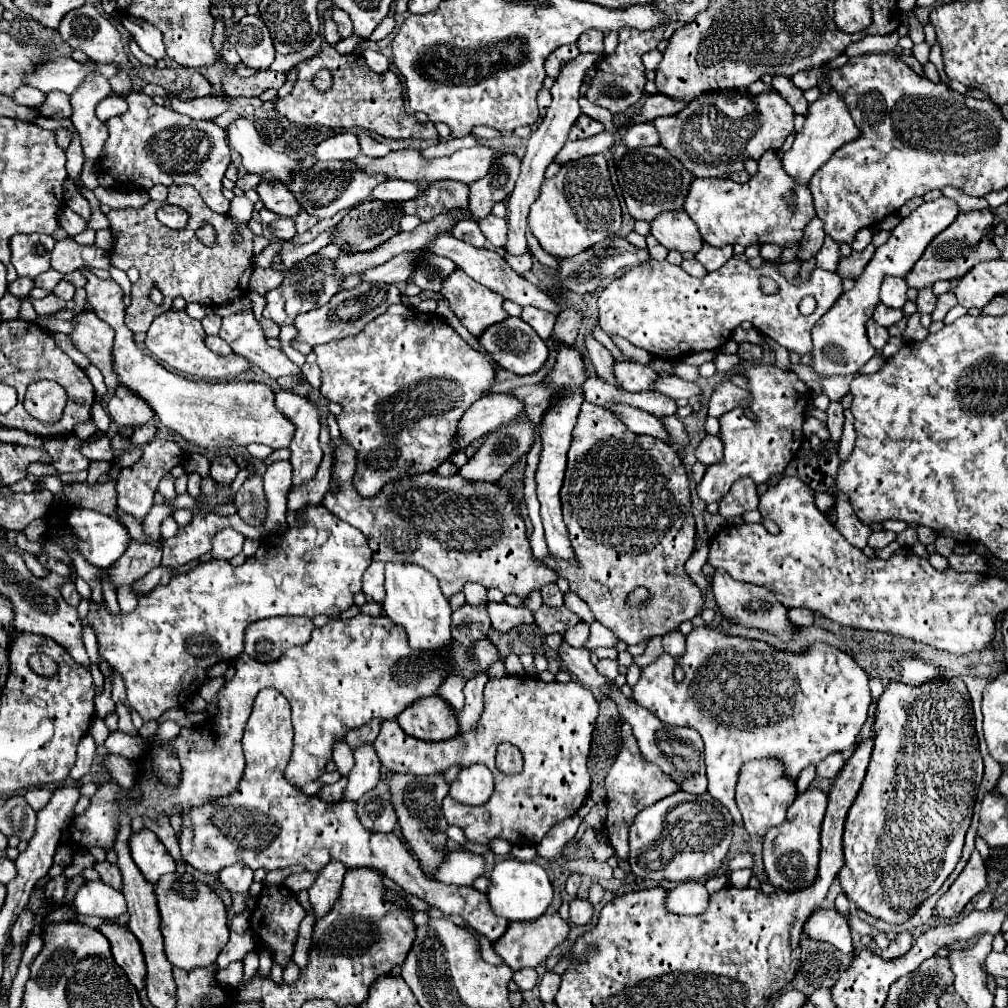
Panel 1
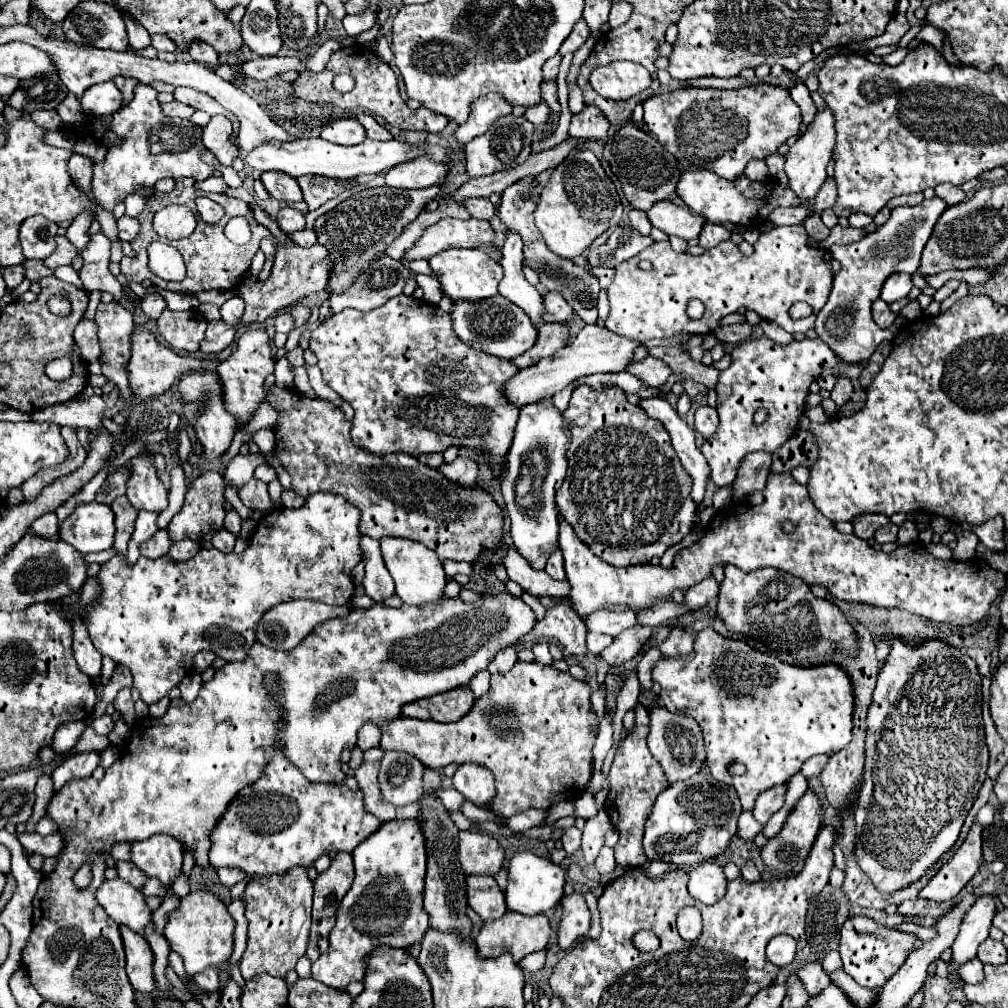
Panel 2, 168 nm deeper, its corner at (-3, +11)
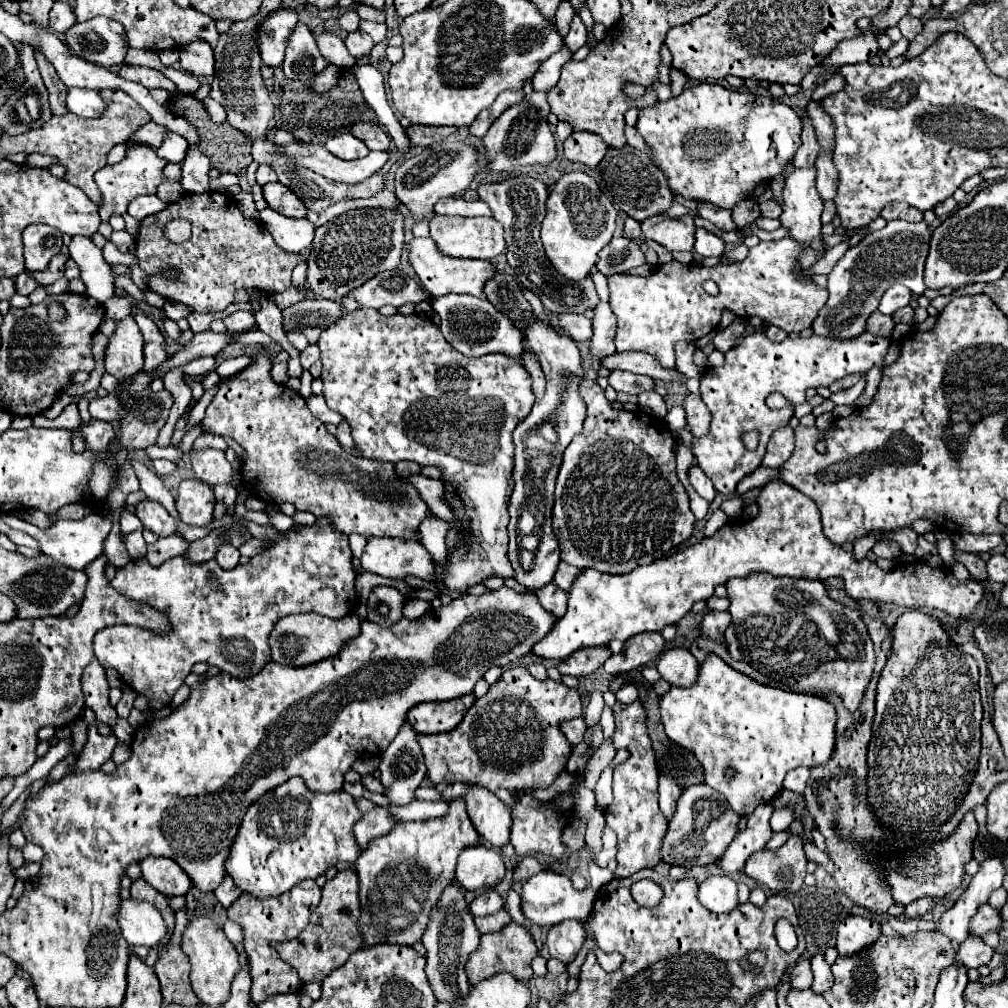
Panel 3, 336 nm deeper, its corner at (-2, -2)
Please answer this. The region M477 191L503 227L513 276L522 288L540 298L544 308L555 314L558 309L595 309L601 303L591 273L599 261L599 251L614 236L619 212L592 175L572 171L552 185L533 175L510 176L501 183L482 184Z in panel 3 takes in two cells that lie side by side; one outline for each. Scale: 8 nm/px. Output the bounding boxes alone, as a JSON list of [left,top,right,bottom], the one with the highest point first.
[[540,171,619,282],[478,176,601,313]]

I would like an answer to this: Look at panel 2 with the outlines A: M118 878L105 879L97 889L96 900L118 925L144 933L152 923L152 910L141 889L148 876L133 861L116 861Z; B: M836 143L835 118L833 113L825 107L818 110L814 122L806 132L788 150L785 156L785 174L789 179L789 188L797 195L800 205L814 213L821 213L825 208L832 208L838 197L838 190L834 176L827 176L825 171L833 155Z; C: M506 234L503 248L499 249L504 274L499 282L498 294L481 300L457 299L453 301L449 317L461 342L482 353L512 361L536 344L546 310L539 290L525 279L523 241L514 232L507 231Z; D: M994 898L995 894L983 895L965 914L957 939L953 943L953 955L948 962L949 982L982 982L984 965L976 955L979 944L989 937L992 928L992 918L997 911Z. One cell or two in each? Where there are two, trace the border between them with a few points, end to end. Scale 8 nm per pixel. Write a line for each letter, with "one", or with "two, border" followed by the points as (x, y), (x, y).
A: two, border (118, 877), (121, 877), (140, 890)
B: two, border (827, 176), (815, 195), (813, 211)
C: two, border (498, 293), (518, 305), (528, 315), (529, 320), (538, 328)
D: two, border (975, 957), (966, 961), (959, 968), (959, 975), (962, 979)

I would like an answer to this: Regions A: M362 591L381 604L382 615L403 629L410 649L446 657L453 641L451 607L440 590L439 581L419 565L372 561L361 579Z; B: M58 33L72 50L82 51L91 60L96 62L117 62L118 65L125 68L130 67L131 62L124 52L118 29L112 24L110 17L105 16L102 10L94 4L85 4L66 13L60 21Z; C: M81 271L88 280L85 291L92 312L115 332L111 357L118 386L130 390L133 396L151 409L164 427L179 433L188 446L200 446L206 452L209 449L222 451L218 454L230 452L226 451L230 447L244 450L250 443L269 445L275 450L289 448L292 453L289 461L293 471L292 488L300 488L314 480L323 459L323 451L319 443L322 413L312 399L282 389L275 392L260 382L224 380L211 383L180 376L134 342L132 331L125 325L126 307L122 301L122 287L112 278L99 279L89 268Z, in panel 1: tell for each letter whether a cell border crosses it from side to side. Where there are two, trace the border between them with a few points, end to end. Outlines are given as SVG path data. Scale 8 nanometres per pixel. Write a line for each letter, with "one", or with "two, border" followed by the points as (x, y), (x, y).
A: two, border (385, 564), (384, 596), (381, 603)
B: one
C: two, border (275, 392), (275, 405), (295, 427), (295, 433), (289, 443), (289, 447)

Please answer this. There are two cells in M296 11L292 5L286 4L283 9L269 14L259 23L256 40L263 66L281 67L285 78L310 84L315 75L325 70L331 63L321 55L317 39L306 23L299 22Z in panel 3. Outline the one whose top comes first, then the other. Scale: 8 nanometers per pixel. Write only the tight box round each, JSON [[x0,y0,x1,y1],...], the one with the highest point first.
[[256,4,299,66],[281,23,329,84]]

